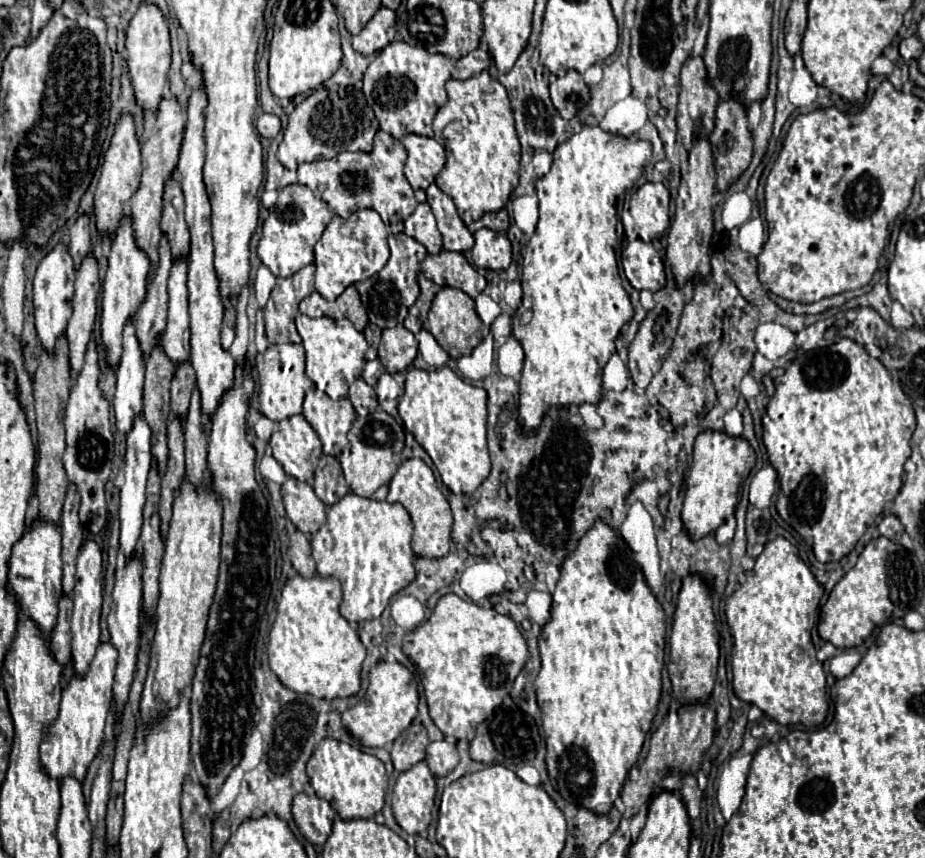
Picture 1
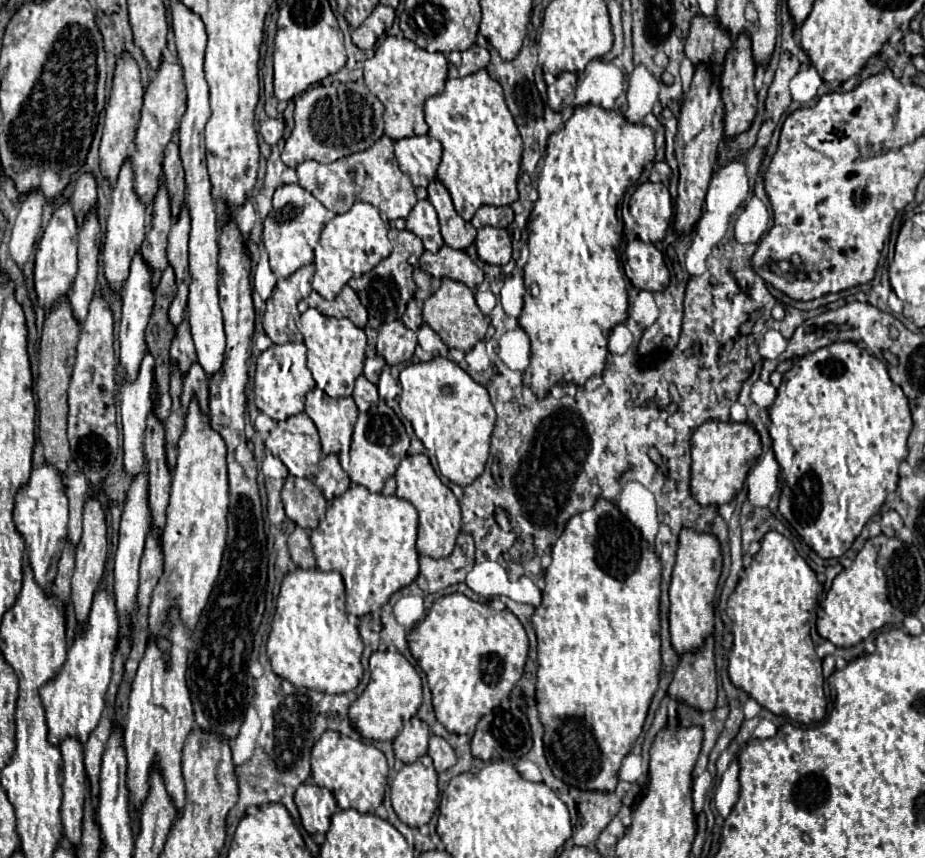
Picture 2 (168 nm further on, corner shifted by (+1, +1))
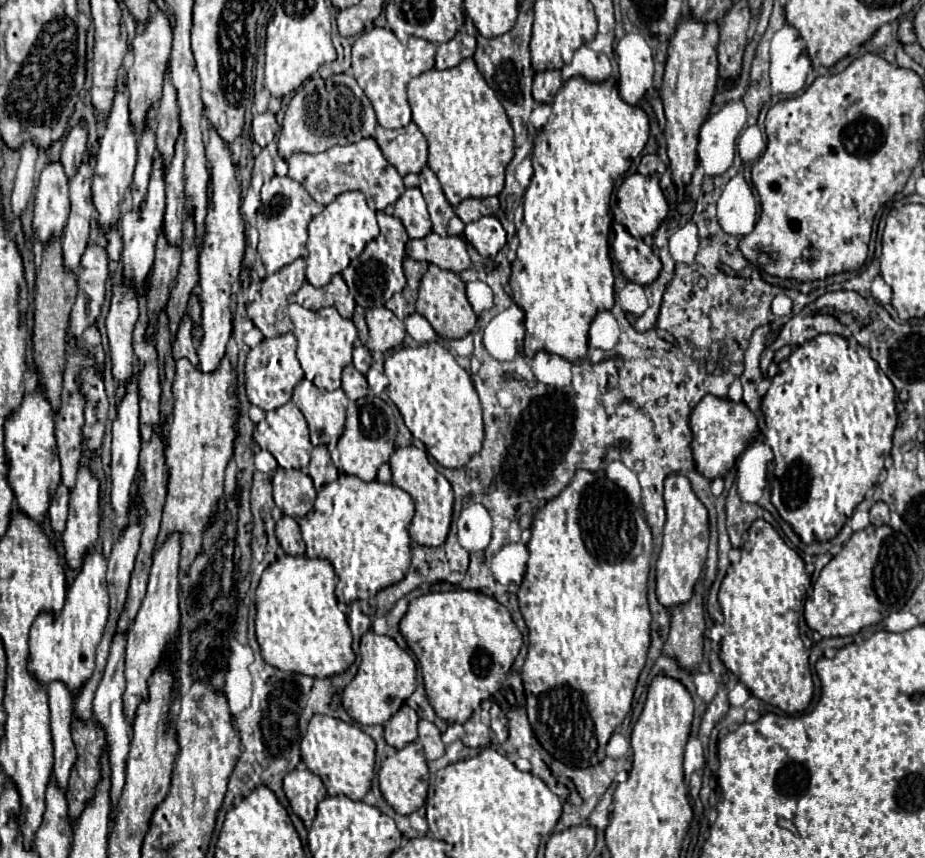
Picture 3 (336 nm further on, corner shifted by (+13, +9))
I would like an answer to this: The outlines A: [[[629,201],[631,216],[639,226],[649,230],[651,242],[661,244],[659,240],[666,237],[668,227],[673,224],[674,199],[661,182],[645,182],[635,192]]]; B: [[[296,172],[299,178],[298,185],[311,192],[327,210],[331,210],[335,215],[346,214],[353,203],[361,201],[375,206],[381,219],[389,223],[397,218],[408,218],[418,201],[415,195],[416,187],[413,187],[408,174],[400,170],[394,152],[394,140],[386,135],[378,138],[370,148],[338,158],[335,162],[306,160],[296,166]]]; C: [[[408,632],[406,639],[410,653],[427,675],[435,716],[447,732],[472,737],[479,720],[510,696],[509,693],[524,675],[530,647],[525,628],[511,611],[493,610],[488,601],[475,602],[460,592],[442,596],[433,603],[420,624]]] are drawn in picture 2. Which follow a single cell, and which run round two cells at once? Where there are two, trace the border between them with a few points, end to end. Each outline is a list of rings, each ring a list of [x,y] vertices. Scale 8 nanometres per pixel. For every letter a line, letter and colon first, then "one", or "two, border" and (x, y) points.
A: one
B: one
C: one

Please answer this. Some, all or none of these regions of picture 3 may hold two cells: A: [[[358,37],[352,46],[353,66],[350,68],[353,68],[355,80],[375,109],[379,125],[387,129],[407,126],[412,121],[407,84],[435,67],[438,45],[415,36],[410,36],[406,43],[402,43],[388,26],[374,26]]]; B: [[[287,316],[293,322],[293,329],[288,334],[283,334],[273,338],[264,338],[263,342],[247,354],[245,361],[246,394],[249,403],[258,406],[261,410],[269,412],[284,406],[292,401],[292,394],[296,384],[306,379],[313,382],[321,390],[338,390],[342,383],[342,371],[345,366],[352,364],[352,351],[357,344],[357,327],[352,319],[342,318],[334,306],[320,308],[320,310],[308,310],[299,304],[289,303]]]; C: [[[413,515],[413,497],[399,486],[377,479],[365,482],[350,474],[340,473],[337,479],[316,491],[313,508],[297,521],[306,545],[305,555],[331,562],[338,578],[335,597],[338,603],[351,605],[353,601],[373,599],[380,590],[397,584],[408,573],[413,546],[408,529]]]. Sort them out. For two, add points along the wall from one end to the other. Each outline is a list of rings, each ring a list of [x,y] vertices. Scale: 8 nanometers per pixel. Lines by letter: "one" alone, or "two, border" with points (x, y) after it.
A: one
B: two, border (292, 331), (291, 333), (297, 343), (295, 354), (305, 378)
C: one

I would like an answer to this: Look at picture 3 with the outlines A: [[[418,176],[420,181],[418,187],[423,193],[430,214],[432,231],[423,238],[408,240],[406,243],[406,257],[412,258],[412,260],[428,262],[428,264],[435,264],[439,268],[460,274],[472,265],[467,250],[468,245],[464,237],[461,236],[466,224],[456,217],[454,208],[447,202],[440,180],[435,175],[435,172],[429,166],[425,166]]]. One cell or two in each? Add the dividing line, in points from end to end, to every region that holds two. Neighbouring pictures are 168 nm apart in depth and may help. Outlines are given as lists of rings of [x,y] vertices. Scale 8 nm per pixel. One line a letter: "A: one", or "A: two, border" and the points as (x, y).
A: two, border (431, 231), (440, 235), (460, 236)

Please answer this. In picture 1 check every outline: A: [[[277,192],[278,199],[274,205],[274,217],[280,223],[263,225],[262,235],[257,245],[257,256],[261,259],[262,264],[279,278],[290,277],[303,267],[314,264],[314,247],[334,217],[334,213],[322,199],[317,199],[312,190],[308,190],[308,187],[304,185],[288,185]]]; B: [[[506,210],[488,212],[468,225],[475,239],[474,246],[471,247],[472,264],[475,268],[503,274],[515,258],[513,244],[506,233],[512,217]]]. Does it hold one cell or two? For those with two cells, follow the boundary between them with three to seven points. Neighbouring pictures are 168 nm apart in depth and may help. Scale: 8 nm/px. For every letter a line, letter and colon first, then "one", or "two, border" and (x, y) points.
A: one
B: two, border (505, 232), (484, 226), (473, 234)

